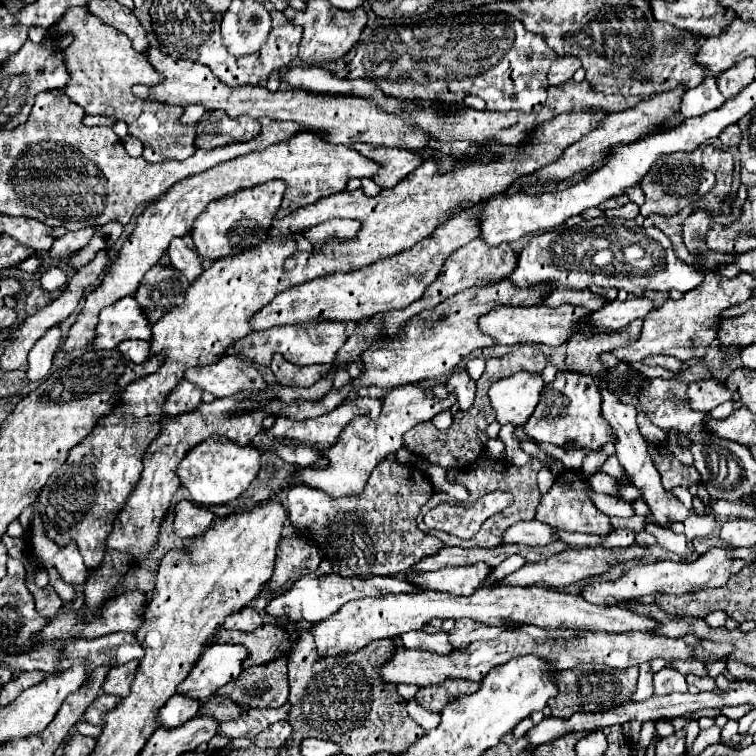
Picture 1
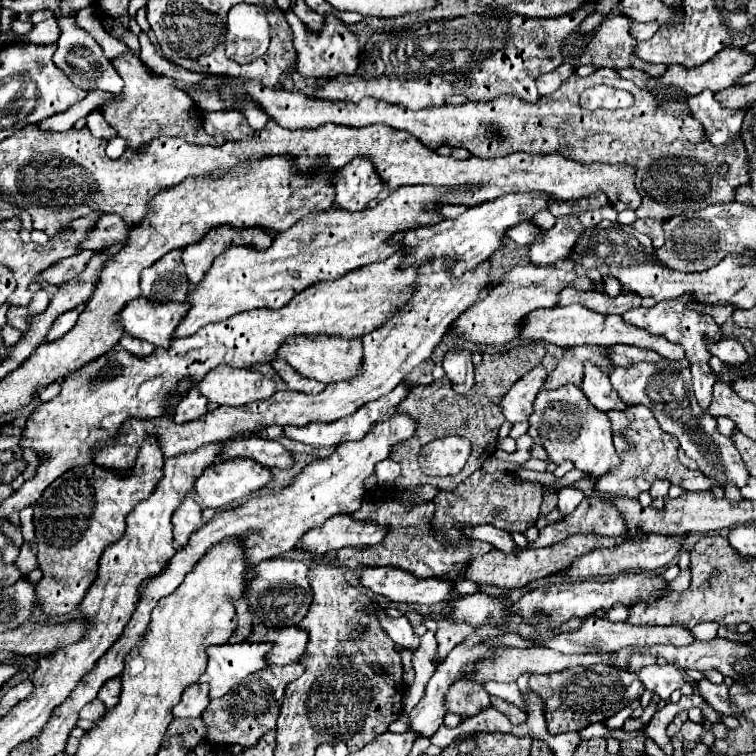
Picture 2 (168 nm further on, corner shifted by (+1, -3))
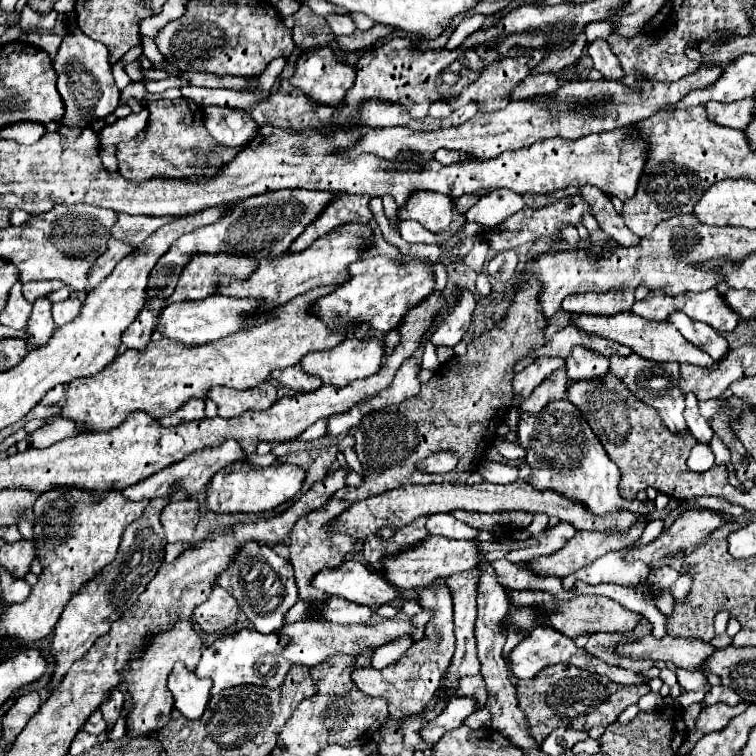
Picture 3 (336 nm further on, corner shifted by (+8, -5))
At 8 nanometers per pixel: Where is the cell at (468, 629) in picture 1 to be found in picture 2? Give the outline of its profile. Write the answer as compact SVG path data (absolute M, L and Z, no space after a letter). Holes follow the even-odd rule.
M436 621L438 631L438 661L444 661L444 657L450 653L452 647L456 647L460 641L470 637L474 633L474 627L468 623L454 623L454 621Z

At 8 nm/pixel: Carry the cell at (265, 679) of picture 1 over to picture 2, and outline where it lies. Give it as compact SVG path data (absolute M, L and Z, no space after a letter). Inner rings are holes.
M290 663L284 667L266 667L258 673L248 675L240 685L234 685L224 697L212 699L208 709L202 715L204 725L208 725L208 745L242 745L254 747L258 745L260 737L268 731L276 729L276 719L280 713L280 705L286 693L288 683L296 681L304 673L304 663Z

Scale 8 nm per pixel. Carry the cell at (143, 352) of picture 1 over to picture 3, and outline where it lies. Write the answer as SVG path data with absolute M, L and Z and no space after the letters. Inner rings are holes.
M147 303L141 313L137 315L137 319L123 331L121 335L121 343L129 349L145 349L147 343L151 341L151 333L153 333L153 323L157 323L157 315L151 309L151 303Z

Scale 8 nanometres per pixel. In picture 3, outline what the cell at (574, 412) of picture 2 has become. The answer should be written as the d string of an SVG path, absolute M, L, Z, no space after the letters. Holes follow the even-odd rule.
M567 399L547 403L539 413L521 413L517 425L519 445L525 447L527 463L533 469L529 483L537 489L553 489L569 499L585 503L593 513L603 515L617 509L637 511L633 501L619 495L619 469L605 453L601 441L591 431L581 411Z

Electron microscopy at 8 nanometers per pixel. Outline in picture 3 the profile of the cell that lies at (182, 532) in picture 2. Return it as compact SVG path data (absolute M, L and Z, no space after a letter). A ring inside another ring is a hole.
M193 499L171 501L161 515L161 523L169 543L187 543L193 537L195 525L199 521L199 507Z

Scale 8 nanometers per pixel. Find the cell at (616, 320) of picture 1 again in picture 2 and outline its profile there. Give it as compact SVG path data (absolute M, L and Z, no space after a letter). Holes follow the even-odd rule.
M686 293L686 297L680 297L680 299L674 299L674 301L660 301L650 309L646 309L646 307L630 309L628 313L624 313L624 321L630 323L630 325L636 325L640 329L646 329L650 335L660 335L660 337L664 337L672 343L678 343L686 349L686 359L690 359L690 365L692 365L690 369L692 369L694 395L696 395L698 405L702 407L702 411L708 413L708 405L712 401L712 385L714 385L716 377L714 377L714 373L708 365L710 353L706 349L704 335L708 335L708 339L712 339L712 341L718 341L722 337L722 331L720 331L720 325L712 319L712 315L708 315L704 311L690 309L688 307L690 303L698 303L698 299L692 297L692 293Z

